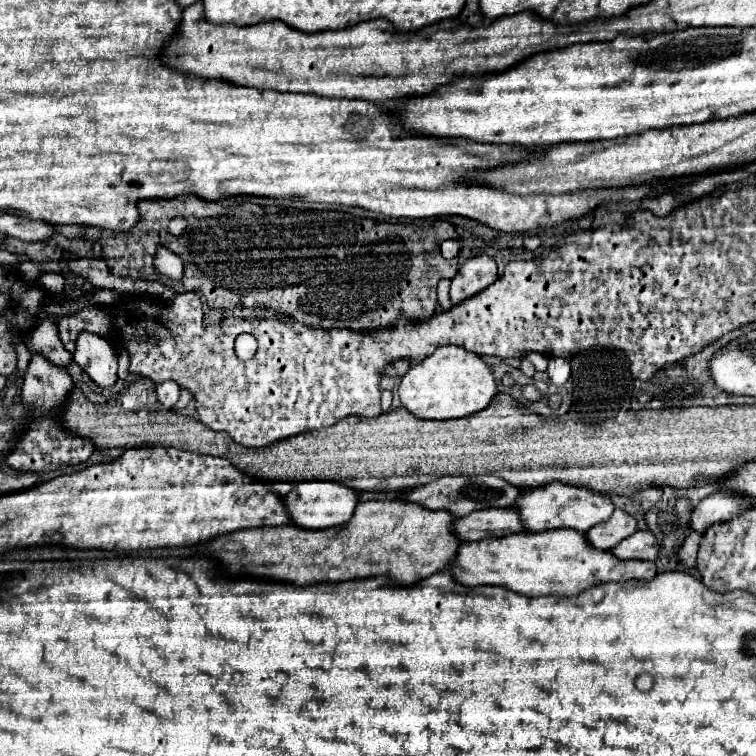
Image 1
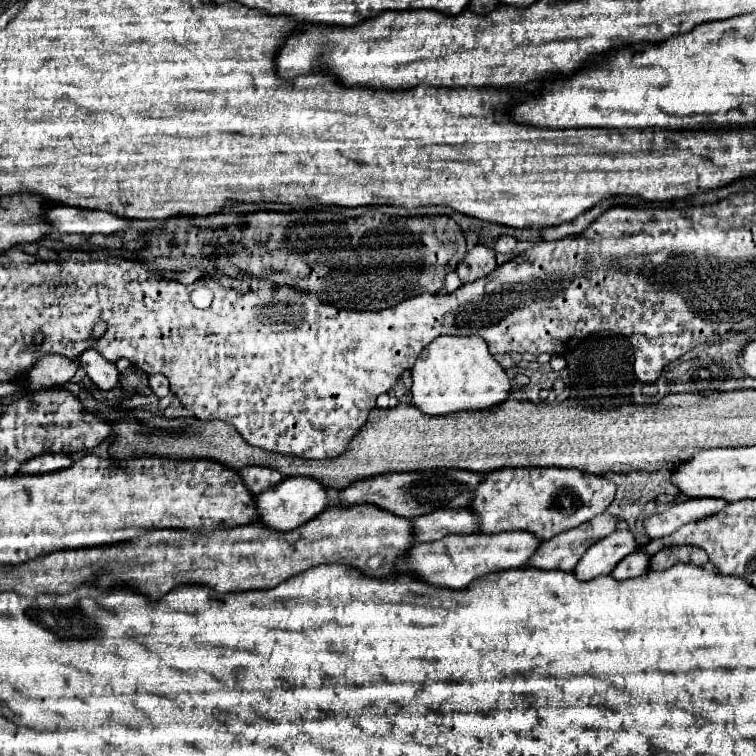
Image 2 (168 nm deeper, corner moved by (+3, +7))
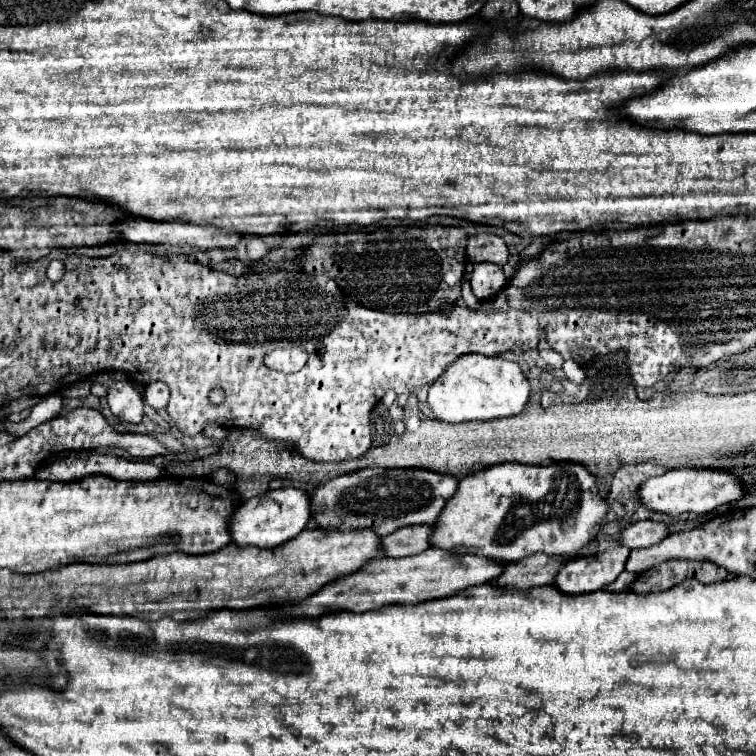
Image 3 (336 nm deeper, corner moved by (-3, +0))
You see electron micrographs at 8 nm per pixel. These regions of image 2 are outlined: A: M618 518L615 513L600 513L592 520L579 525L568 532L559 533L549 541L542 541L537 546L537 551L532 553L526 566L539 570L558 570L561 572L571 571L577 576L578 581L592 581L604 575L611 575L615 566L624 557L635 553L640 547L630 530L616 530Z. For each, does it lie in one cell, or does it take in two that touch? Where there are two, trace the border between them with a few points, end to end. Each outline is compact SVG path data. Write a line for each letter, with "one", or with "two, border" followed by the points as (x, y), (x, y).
A: two, border (615, 530), (599, 538), (578, 559), (572, 571)

